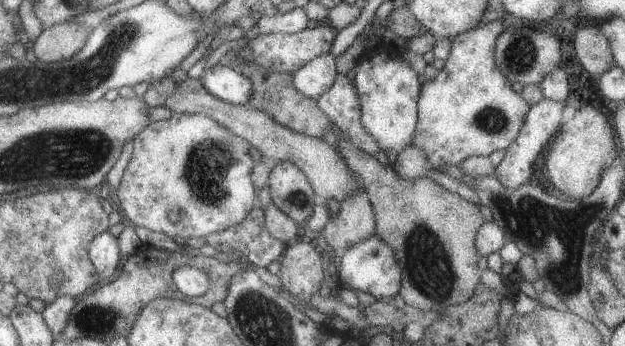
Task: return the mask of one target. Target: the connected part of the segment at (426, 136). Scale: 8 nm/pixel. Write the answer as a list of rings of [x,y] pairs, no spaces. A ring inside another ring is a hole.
[[[497,18],[485,23],[483,27],[473,28],[450,38],[450,52],[443,68],[433,79],[420,85],[416,103],[417,121],[410,145],[421,151],[434,170],[440,171],[445,163],[457,166],[471,155],[488,156],[497,149],[506,149],[515,139],[530,106],[525,103],[521,94],[513,91],[511,82],[498,70],[494,58],[497,36],[513,26],[513,21]]]

